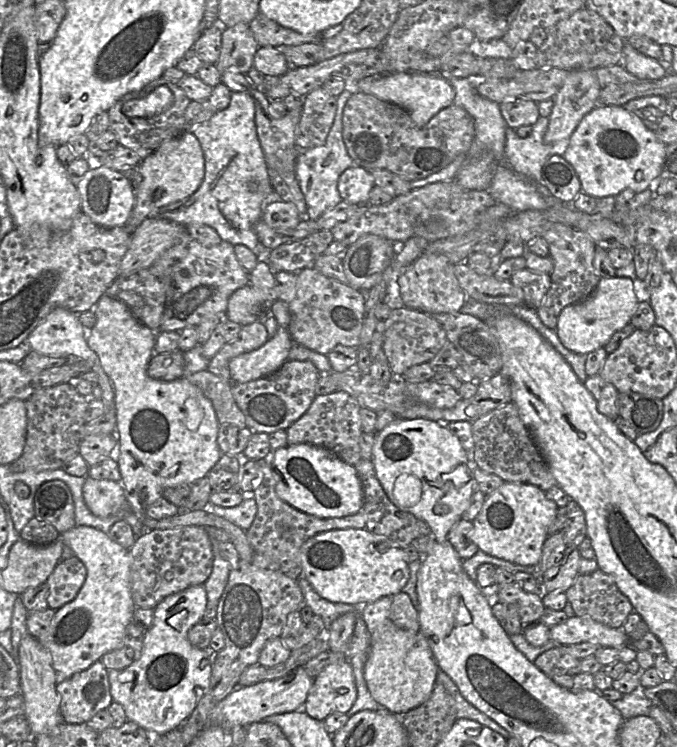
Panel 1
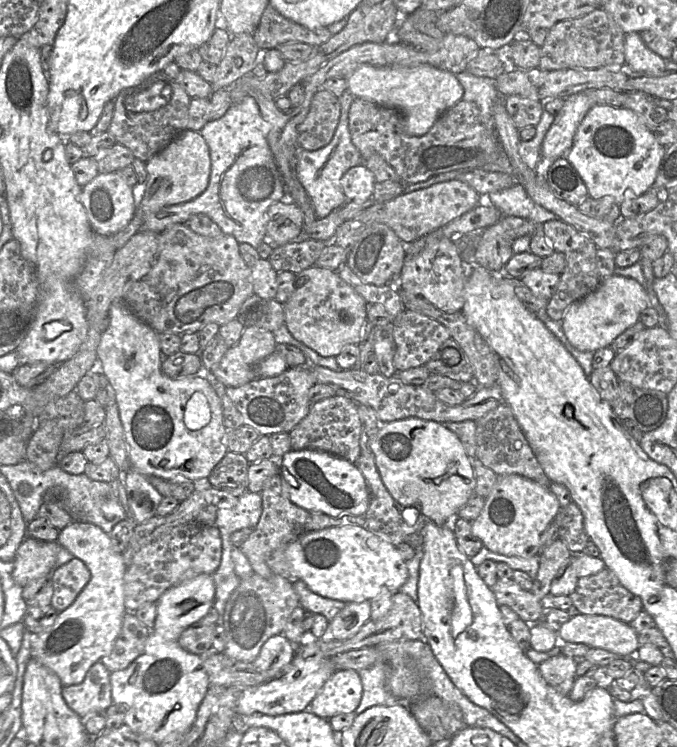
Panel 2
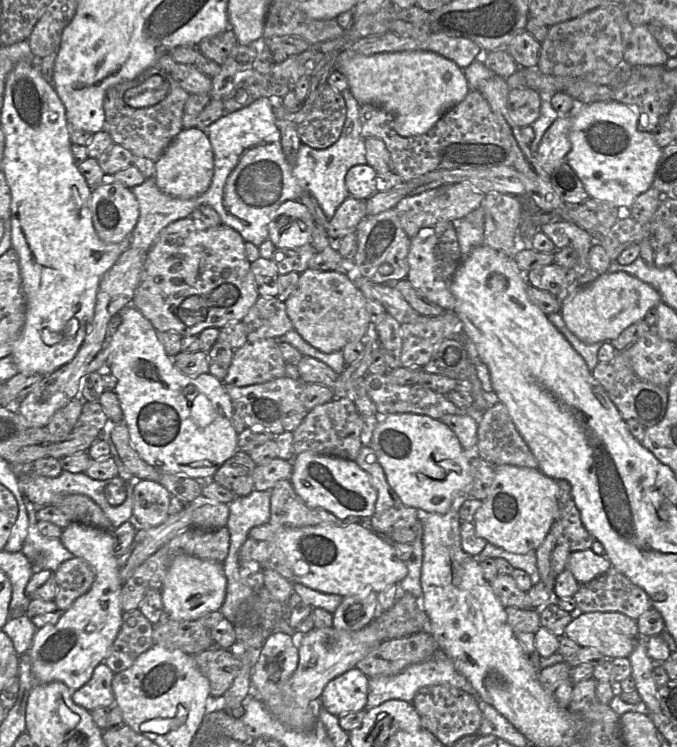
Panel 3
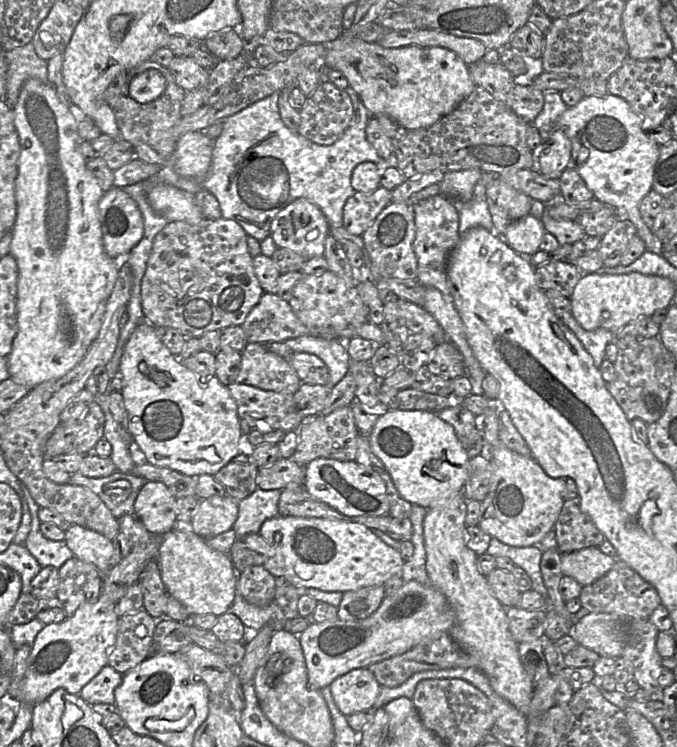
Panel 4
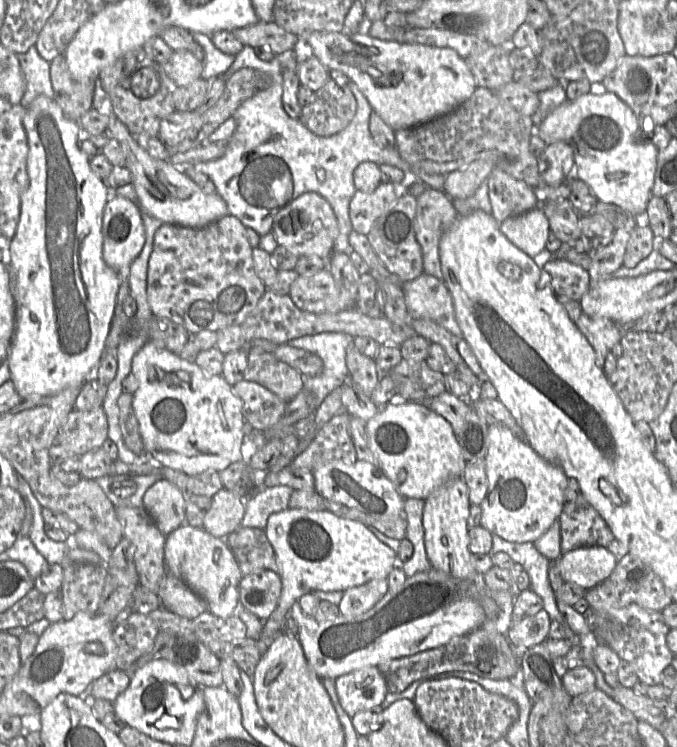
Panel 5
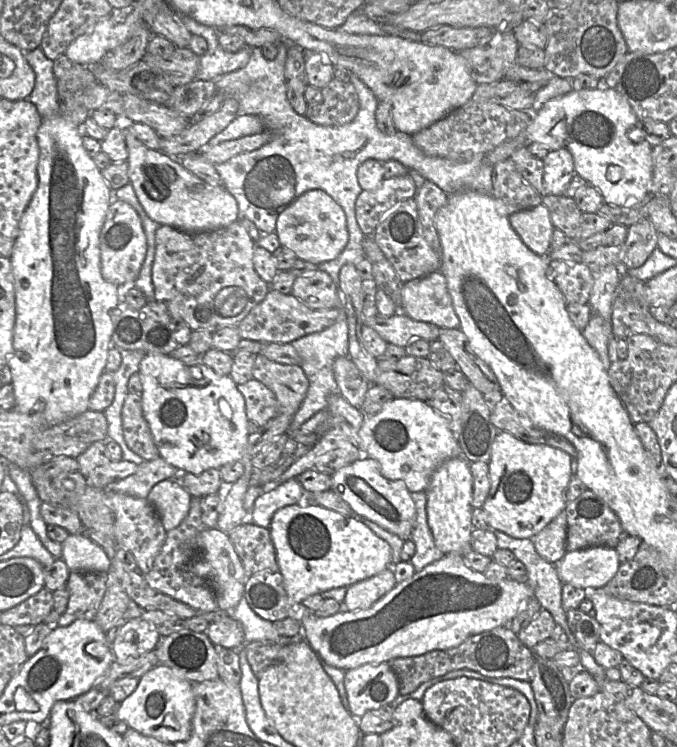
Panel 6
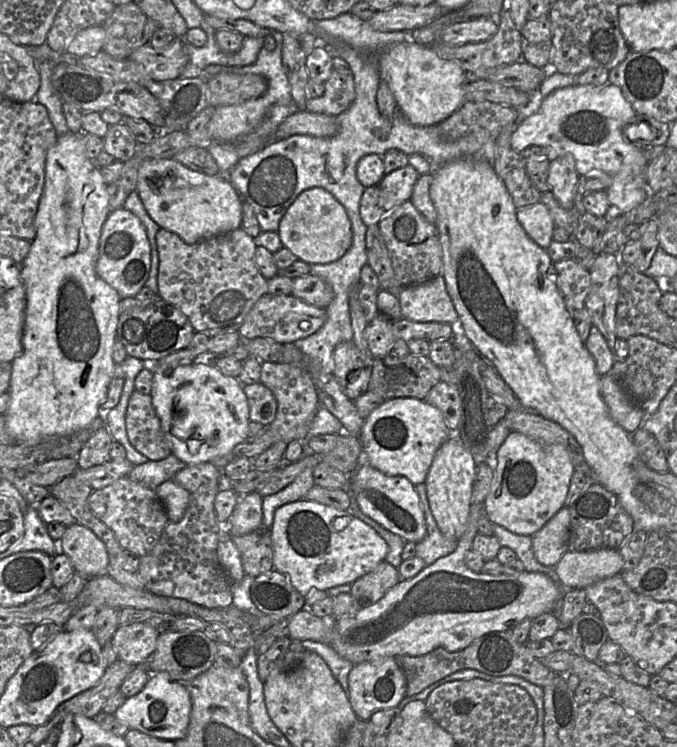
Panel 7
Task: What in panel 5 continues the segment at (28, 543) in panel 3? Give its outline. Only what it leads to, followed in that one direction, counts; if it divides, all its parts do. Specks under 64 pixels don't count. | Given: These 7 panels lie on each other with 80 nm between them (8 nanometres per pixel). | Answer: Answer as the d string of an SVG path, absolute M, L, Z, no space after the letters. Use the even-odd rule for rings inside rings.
M18 473L17 478L19 486L25 493L32 510L32 525L28 534L30 540L48 564L61 564L64 566L67 562L69 549L67 541L57 542L47 537L44 532L45 522L41 515L41 509L43 507L33 495L26 480Z

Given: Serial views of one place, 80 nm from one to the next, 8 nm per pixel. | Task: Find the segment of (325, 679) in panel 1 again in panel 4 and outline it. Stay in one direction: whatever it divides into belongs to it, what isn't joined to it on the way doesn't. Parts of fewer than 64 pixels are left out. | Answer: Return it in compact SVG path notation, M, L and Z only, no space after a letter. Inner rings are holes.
M357 668L334 679L329 687L338 709L349 716L371 708L381 685L368 668Z

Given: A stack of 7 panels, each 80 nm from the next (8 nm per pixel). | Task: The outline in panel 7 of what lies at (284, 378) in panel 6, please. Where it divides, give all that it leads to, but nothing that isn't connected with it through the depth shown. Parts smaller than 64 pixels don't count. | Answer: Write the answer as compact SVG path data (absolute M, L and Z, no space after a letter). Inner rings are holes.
M262 362L261 382L271 390L278 404L275 420L269 425L274 443L308 441L308 431L320 407L318 391L307 369L288 363Z

